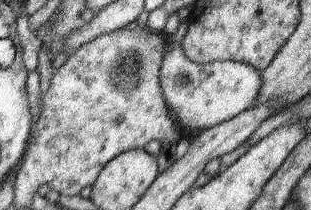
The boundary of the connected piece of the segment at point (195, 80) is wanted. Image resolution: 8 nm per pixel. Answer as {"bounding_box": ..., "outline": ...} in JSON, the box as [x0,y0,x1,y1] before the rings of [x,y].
{"bounding_box":[159,21,263,134],"outline":[[[183,21],[176,31],[166,39],[166,53],[159,70],[160,90],[165,105],[176,113],[179,127],[184,127],[185,134],[195,134],[206,130],[227,120],[233,119],[245,110],[253,107],[254,101],[259,97],[263,79],[260,71],[243,62],[233,60],[216,61],[210,64],[196,64],[189,61],[182,52],[180,39],[185,37],[188,21]]]}

